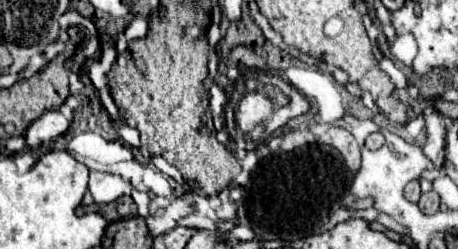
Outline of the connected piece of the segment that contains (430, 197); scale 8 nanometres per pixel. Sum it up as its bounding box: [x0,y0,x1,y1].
[418,191,440,215]

